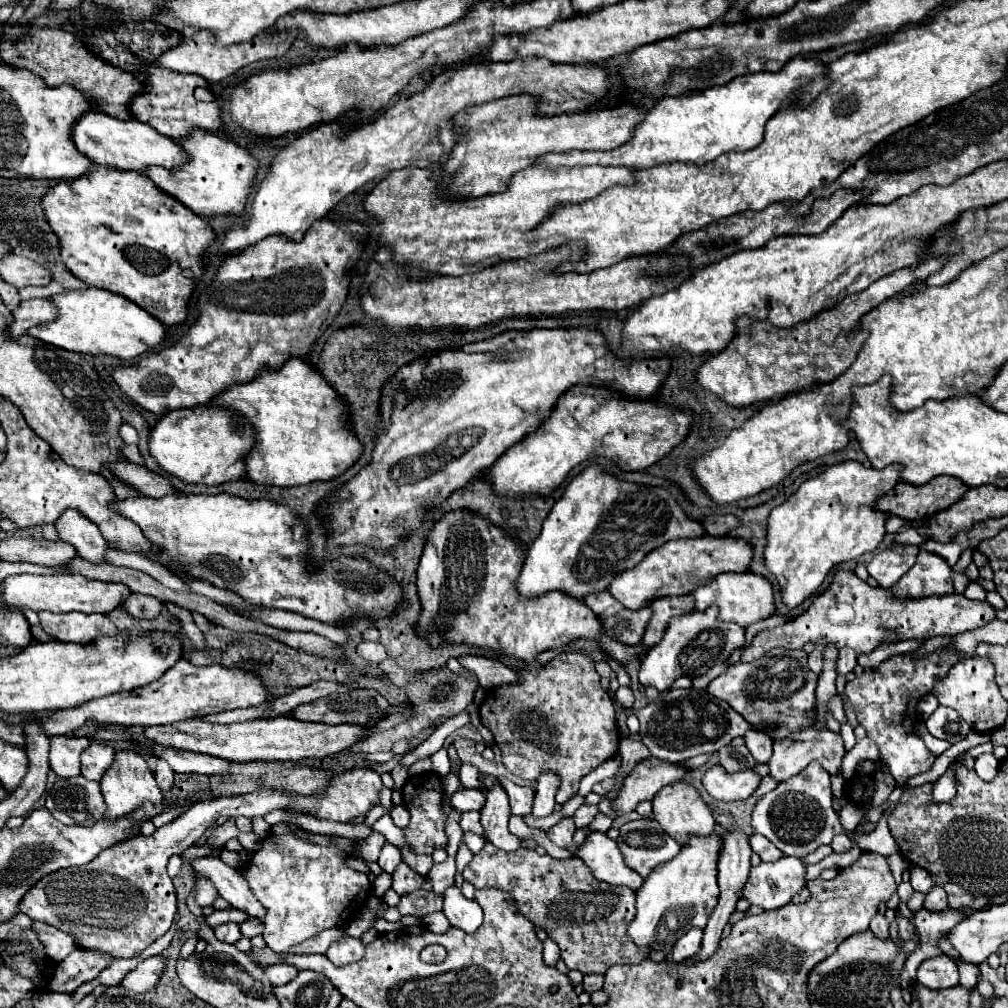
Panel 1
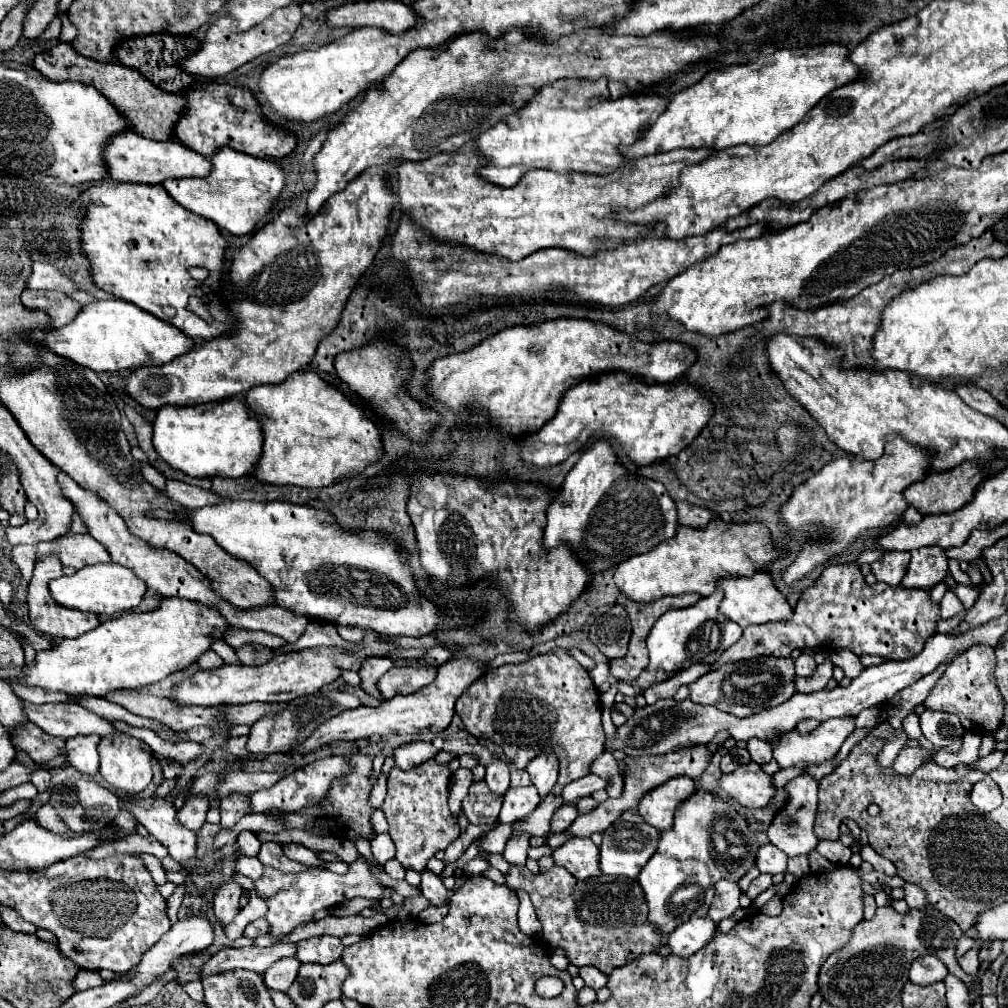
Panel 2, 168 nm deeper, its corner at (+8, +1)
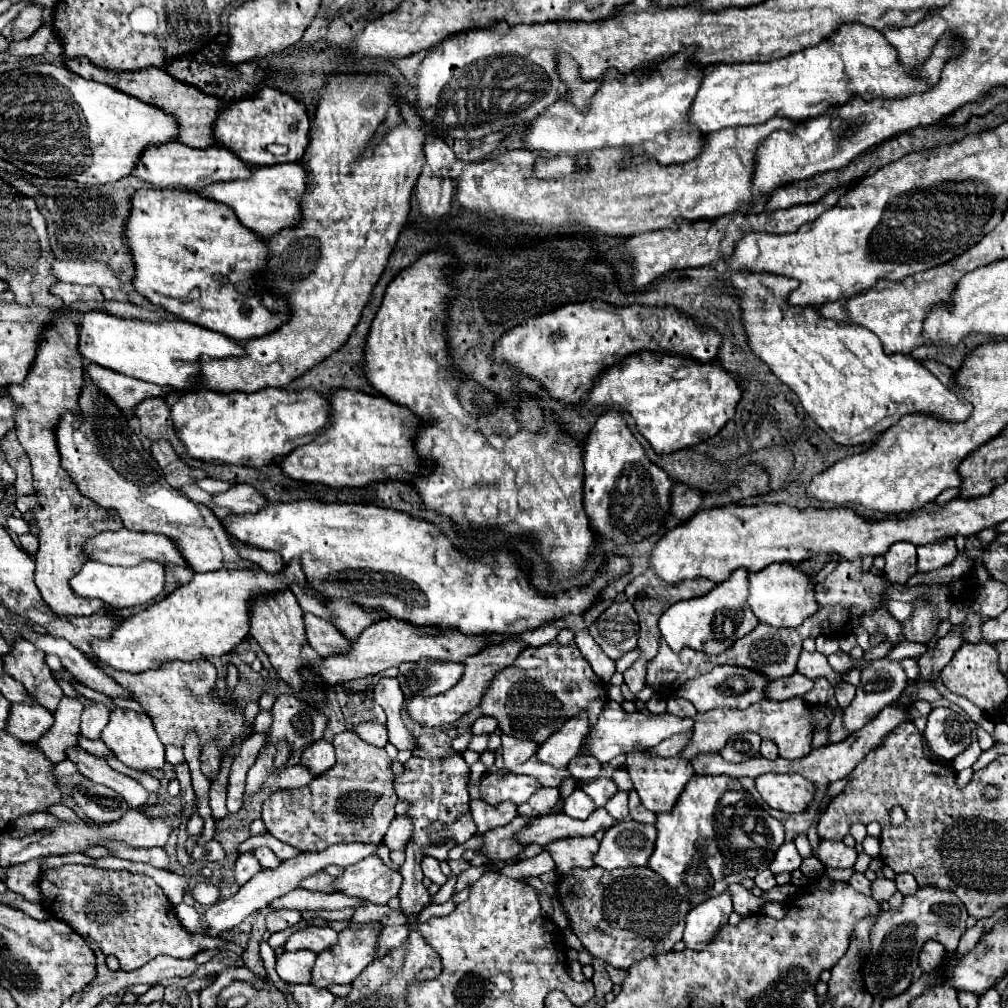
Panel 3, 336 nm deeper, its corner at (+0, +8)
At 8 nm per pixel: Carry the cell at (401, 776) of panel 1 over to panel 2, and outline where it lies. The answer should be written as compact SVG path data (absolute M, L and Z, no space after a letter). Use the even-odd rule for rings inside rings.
M415 741L415 743L407 743L395 749L393 759L395 759L395 767L399 769L413 769L419 763L425 763L427 759L433 759L437 755L437 749L431 743L425 741Z

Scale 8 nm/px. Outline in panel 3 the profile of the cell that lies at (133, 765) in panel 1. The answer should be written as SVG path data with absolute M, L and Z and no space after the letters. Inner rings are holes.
M113 710L109 716L109 724L105 726L101 740L109 746L109 750L115 752L115 756L129 768L133 770L143 770L143 772L153 772L159 770L165 764L165 748L161 740L157 738L157 732L153 728L153 722L147 714L143 712L133 712L133 710Z

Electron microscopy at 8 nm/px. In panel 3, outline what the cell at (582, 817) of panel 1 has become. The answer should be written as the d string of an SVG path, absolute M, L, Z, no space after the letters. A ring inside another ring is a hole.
M597 778L597 780L593 780L593 782L583 784L581 788L591 796L591 800L595 802L597 808L603 808L605 802L619 792L619 790L617 790L617 784L613 782L613 778Z

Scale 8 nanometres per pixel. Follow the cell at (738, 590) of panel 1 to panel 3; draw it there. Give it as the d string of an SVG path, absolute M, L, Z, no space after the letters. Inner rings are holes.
M771 564L769 568L763 568L761 572L755 572L749 576L749 606L753 614L761 622L767 622L771 626L801 626L805 618L813 616L819 610L819 604L815 600L815 584L811 582L811 576L803 574L793 564Z

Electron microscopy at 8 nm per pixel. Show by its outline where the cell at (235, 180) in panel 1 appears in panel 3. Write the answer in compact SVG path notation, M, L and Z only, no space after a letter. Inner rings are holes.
M277 164L269 168L253 166L249 180L235 180L227 184L219 182L209 186L207 190L199 190L199 194L231 206L243 226L261 234L263 238L271 238L281 230L299 226L297 222L301 222L301 198L307 190L305 182L307 170L303 168L303 164Z

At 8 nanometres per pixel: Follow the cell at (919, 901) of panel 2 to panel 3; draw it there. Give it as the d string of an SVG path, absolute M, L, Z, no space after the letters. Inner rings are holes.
M897 874L895 884L897 884L897 890L899 890L903 896L915 894L917 888L919 888L917 882L915 882L915 878L913 878L913 874Z

